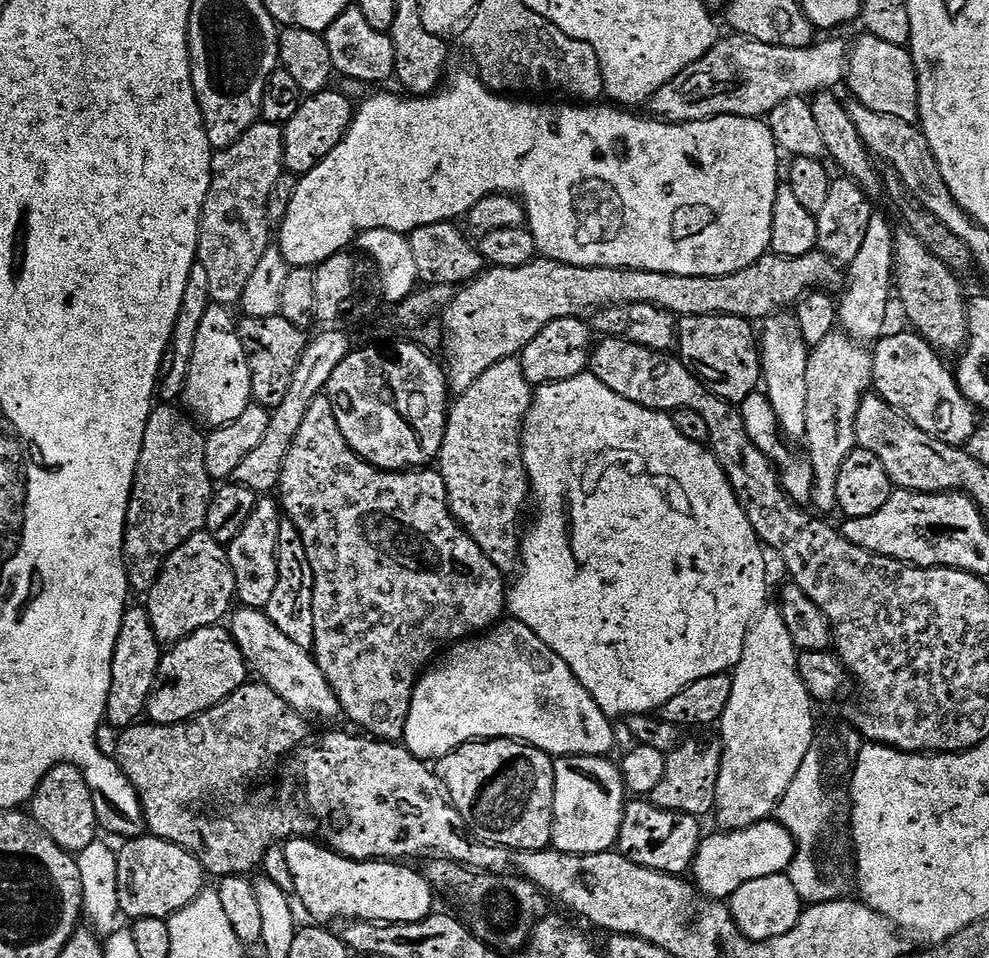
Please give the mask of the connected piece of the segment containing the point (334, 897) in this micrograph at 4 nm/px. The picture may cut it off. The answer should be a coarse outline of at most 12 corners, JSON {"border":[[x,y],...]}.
{"border":[[284,844],[316,922],[416,924],[434,885],[400,862]]}

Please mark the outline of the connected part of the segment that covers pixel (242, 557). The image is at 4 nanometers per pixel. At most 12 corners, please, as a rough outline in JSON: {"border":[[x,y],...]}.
{"border":[[257,499],[227,545],[236,600],[267,609],[278,586],[282,509]]}

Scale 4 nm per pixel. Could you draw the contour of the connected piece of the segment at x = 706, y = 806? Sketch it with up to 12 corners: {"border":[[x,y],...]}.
{"border":[[719,739],[666,755],[655,808],[697,818],[716,807]]}

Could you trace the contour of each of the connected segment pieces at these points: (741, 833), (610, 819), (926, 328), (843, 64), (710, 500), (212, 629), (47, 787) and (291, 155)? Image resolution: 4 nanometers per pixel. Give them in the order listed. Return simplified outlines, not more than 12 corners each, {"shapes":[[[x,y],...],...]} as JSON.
{"shapes":[[[772,818],[701,839],[690,869],[727,901],[754,878],[787,873],[798,849]],[[602,756],[555,761],[551,843],[617,847],[626,789]],[[896,232],[894,292],[941,354],[970,339],[961,277]],[[728,34],[647,102],[655,119],[767,117],[836,90],[849,45]],[[542,384],[507,615],[609,718],[731,673],[766,549],[716,453]],[[227,627],[161,655],[153,724],[184,724],[249,683]],[[73,764],[31,798],[36,825],[67,852],[98,839],[92,791]],[[343,91],[305,96],[283,125],[284,167],[314,170],[352,125]]]}

